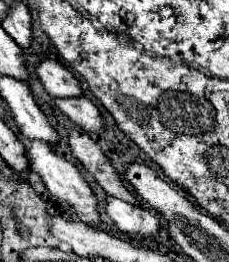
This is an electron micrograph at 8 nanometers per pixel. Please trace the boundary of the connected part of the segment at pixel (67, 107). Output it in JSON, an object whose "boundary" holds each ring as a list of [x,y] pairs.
{"boundary":[[[65,97],[65,99],[53,99],[55,107],[65,113],[75,125],[79,125],[85,131],[101,131],[103,119],[99,115],[99,109],[87,99],[87,97]]]}

